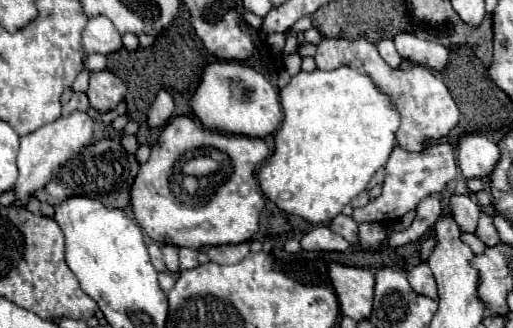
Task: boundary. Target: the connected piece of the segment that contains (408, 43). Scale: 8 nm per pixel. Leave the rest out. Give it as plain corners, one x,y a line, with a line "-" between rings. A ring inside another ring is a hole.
397,33
393,37
393,43
399,51
399,55
407,61
425,65
433,71
441,71
447,65
447,57
449,57
449,49
427,41
427,39
419,39
413,33

